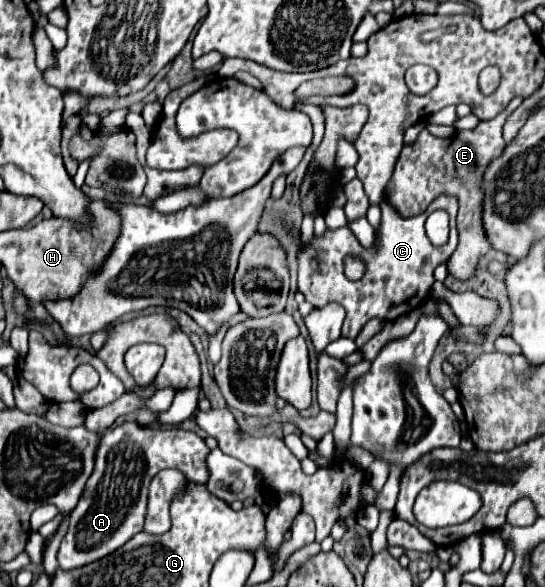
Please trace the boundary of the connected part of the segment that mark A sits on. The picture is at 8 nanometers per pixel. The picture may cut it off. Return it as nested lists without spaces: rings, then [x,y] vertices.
[[[127,421],[117,429],[105,431],[95,455],[93,475],[89,477],[85,491],[71,513],[69,531],[61,541],[59,567],[63,571],[71,571],[99,561],[139,533],[147,511],[149,481],[161,469],[177,469],[191,481],[205,483],[207,467],[203,467],[203,459],[207,457],[207,451],[209,447],[197,433],[179,427],[143,427]]]

